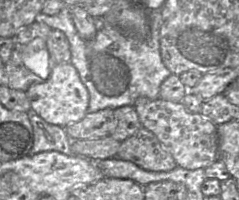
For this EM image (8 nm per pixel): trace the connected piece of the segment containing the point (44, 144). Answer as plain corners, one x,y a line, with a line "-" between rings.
30,111
29,119
33,128
33,146
31,154
46,151
57,151
65,155
72,155
72,140
67,135
66,129
49,124
38,114

